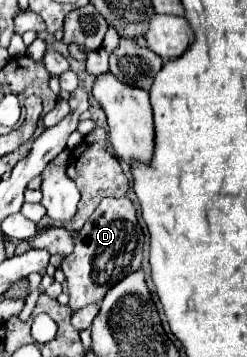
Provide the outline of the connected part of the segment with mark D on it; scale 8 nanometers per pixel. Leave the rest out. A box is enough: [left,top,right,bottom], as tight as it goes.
[62,196,144,312]

